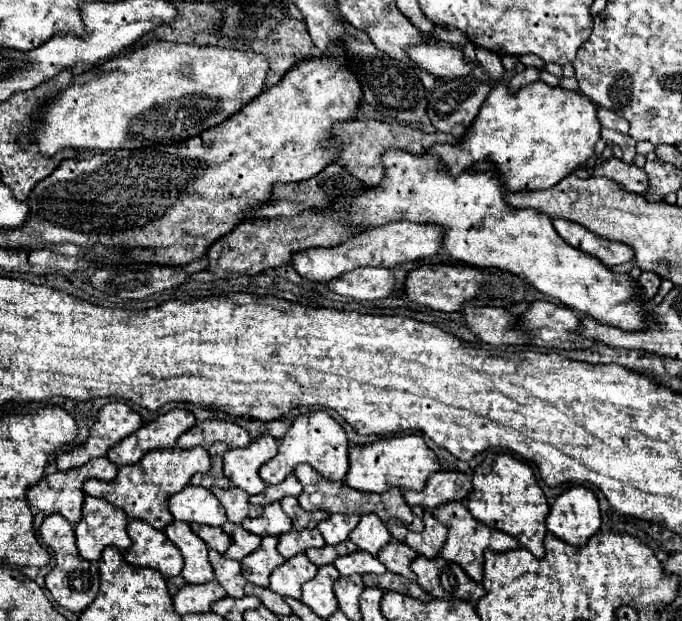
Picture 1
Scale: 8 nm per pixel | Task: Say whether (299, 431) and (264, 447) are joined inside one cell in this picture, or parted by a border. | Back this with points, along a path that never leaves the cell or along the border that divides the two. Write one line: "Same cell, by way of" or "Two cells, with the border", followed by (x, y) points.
Two cells, with the border (267, 485), (260, 478), (259, 471), (268, 460), (271, 460), (278, 453), (278, 441)

